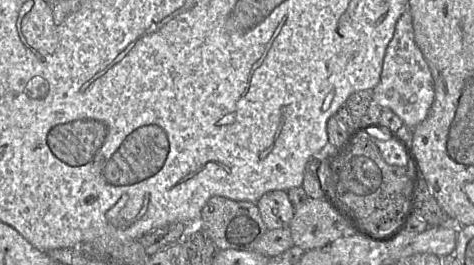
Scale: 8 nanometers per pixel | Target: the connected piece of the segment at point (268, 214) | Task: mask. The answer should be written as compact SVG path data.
M283 190L265 193L256 203L268 230L288 228L295 208Z

